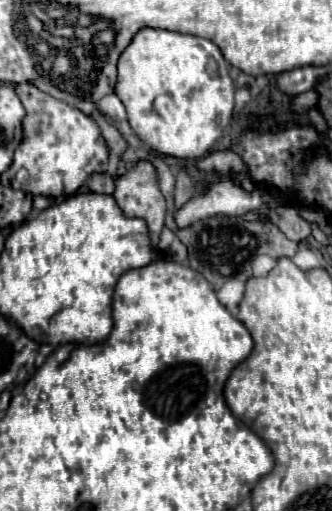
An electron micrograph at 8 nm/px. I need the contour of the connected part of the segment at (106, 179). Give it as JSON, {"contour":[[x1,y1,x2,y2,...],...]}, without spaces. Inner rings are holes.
{"contour":[[94,174,94,178,90,178,88,182,90,190,92,192,98,192,98,194,108,194,112,196,114,194,114,178,110,174]]}

